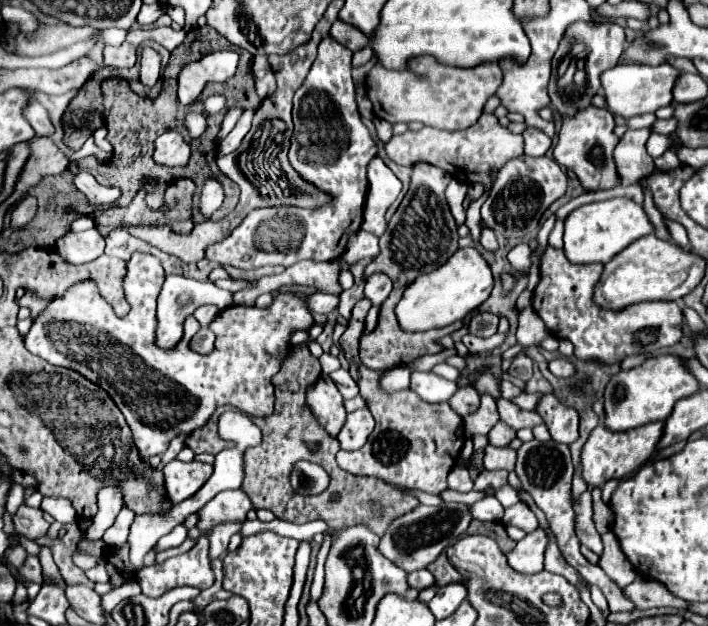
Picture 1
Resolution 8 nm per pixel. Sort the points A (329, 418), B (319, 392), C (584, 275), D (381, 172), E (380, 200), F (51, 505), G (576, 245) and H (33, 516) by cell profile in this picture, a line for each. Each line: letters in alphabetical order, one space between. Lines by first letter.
A B
C
D E
F
G
H

